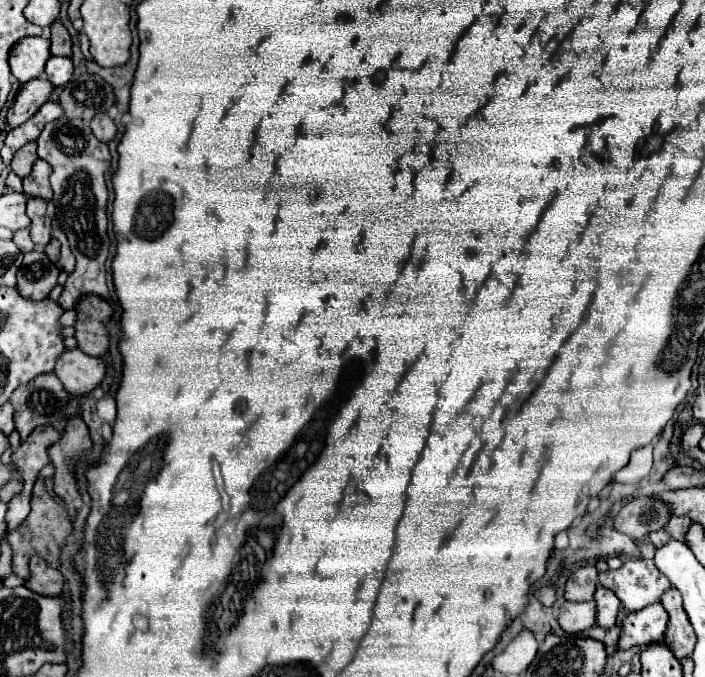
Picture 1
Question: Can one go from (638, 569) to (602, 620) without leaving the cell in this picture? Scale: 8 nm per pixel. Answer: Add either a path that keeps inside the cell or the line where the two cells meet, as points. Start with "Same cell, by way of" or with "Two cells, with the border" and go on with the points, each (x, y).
Two cells, with the border (599, 585), (605, 586), (606, 588), (612, 590), (612, 592), (620, 599), (622, 610)

